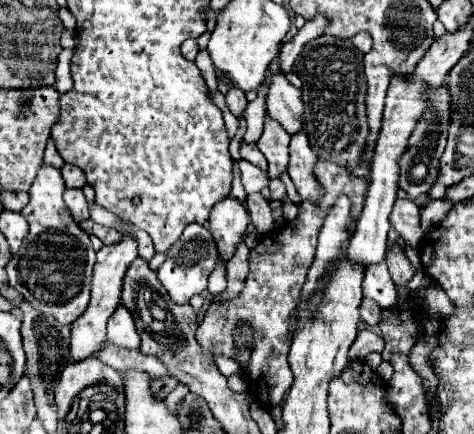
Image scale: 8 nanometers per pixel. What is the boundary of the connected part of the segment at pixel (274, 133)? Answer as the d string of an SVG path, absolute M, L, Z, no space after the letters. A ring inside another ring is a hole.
M266 115L264 133L258 139L258 149L268 159L268 177L278 177L280 173L286 171L288 143L290 143L290 135L280 127L280 123L276 123Z

